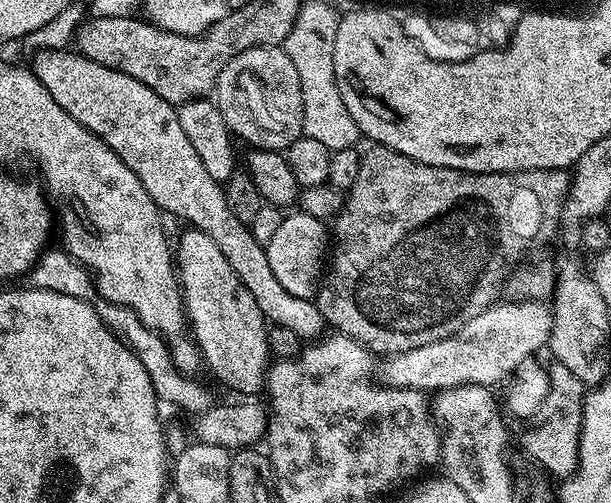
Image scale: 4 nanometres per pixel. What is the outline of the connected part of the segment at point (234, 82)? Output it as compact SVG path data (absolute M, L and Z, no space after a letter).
M260 45L235 55L235 59L231 59L231 63L227 63L223 71L219 71L219 79L212 96L230 134L237 139L242 137L253 149L283 151L295 138L302 136L303 91L299 83L299 71L295 71L295 63L287 59L284 48Z

